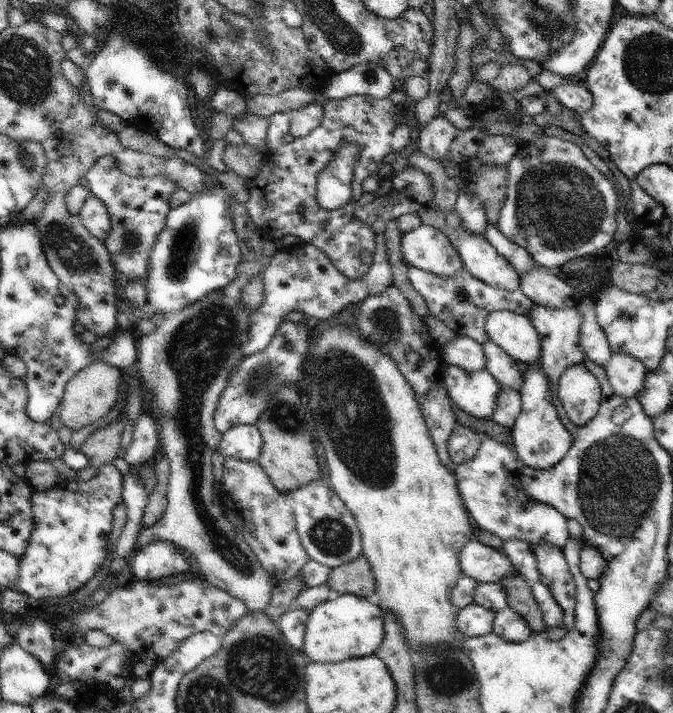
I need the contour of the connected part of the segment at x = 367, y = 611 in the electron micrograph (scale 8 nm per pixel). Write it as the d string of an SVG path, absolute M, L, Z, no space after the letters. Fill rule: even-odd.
M339 595L318 605L310 613L302 650L311 661L337 663L374 655L385 635L384 612L364 597Z

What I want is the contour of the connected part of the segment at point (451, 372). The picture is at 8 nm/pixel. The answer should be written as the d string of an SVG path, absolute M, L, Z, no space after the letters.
M446 365L441 378L450 400L461 411L485 419L494 414L501 386L487 370L469 371L456 365Z

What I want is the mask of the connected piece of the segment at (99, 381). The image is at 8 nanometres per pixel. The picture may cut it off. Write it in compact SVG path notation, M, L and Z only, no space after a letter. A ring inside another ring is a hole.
M94 359L91 365L79 370L66 385L60 408L63 426L72 432L102 420L121 398L120 383L124 381L121 369L110 366L105 360Z

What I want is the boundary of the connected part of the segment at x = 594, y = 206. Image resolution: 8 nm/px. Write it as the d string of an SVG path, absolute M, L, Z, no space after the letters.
M545 135L524 142L507 164L506 192L499 231L525 248L540 267L558 268L574 258L594 256L616 234L614 183L571 141Z

